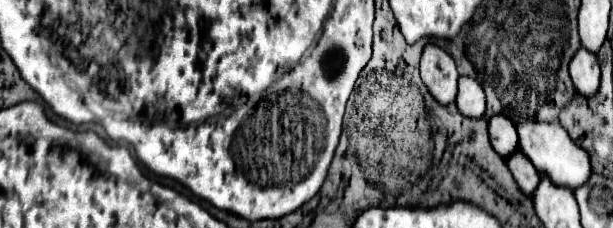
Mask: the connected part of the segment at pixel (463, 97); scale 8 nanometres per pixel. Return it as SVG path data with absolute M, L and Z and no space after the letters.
M460 78L456 106L466 118L482 118L486 112L486 94L474 78Z

